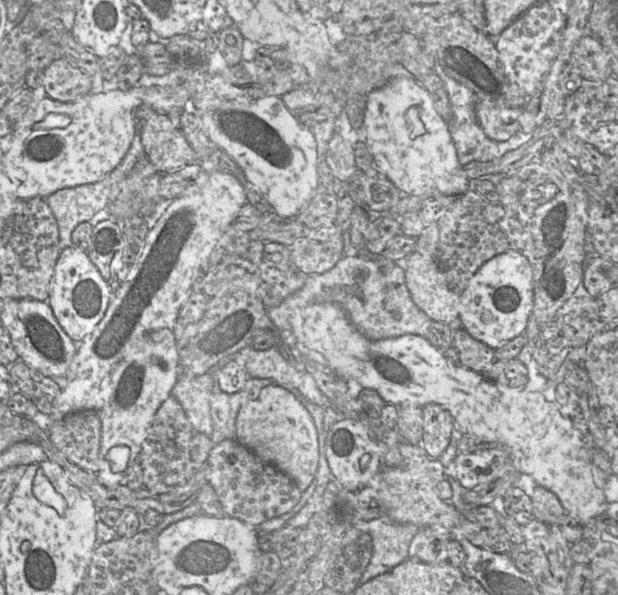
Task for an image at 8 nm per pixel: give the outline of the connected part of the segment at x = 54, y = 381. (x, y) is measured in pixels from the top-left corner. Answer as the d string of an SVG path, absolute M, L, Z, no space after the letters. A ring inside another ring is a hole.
M21 360L11 364L8 372L14 386L12 393L21 392L28 397L42 418L51 416L57 398L67 384L66 377L46 377Z

